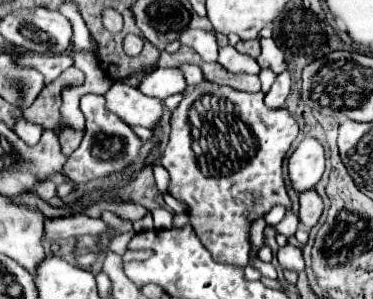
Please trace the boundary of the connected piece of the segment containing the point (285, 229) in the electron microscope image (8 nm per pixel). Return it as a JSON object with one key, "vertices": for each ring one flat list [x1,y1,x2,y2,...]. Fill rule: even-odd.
{"vertices":[[291,208,286,209,286,215,284,219,277,224,276,226,272,227,277,233,285,235,287,238,294,236,295,232,297,231,299,225,298,217,292,212]]}

